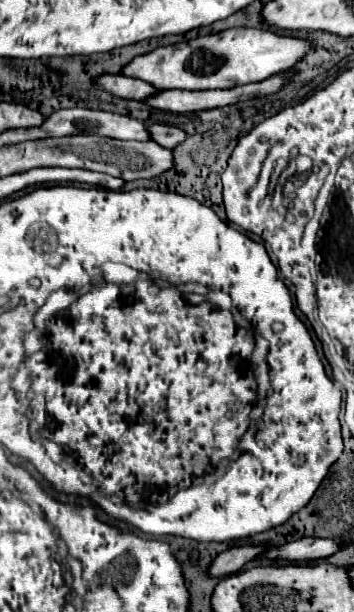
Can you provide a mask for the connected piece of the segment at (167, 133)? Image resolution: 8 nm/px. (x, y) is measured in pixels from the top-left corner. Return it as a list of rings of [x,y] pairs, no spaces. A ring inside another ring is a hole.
[[[153,124],[149,126],[153,140],[165,148],[177,148],[187,140],[187,132],[177,128],[177,126],[167,126],[167,124]]]

